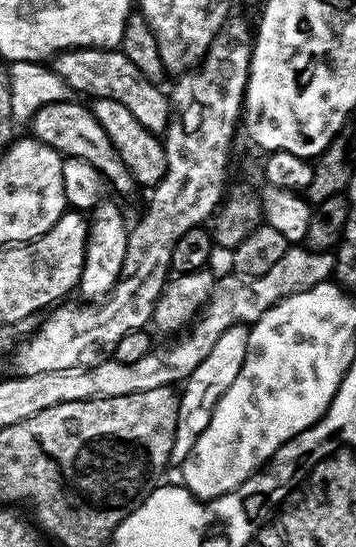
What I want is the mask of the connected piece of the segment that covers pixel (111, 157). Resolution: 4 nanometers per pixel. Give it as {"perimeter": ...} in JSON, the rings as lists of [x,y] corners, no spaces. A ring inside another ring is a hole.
{"perimeter":[[[67,100],[62,102],[44,104],[35,112],[28,122],[29,133],[38,141],[51,146],[57,154],[79,158],[88,164],[92,164],[94,170],[99,170],[107,183],[114,185],[118,194],[130,194],[136,190],[136,183],[132,172],[128,172],[128,164],[120,160],[120,154],[108,140],[108,134],[104,128],[100,128],[100,122],[96,120],[89,105]]]}

